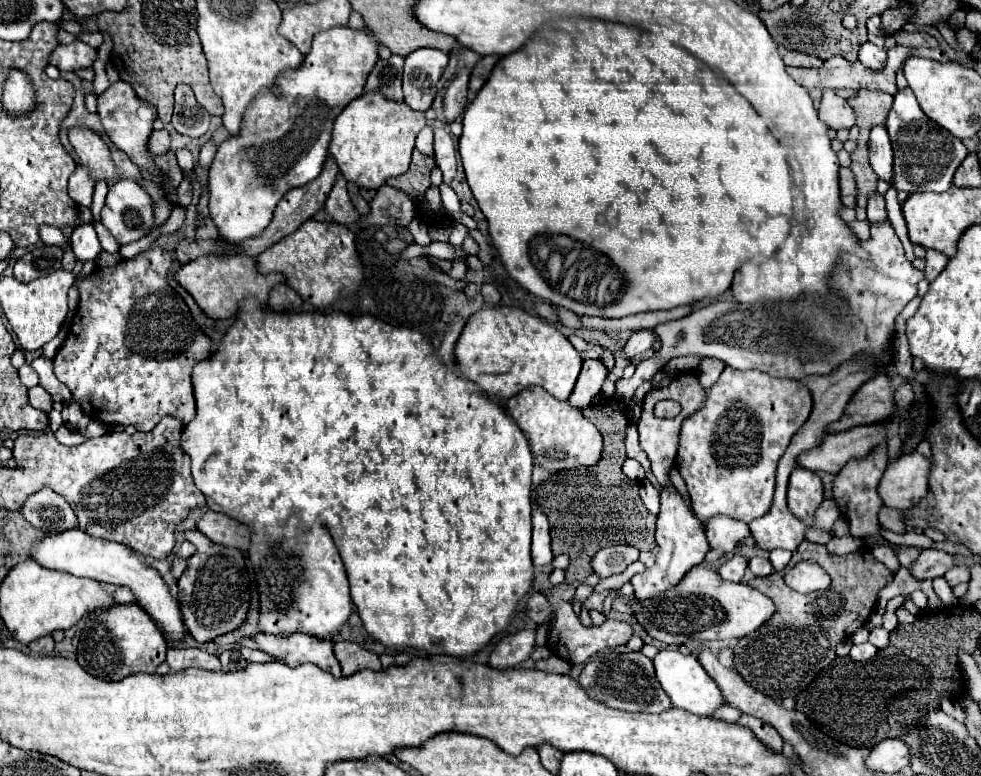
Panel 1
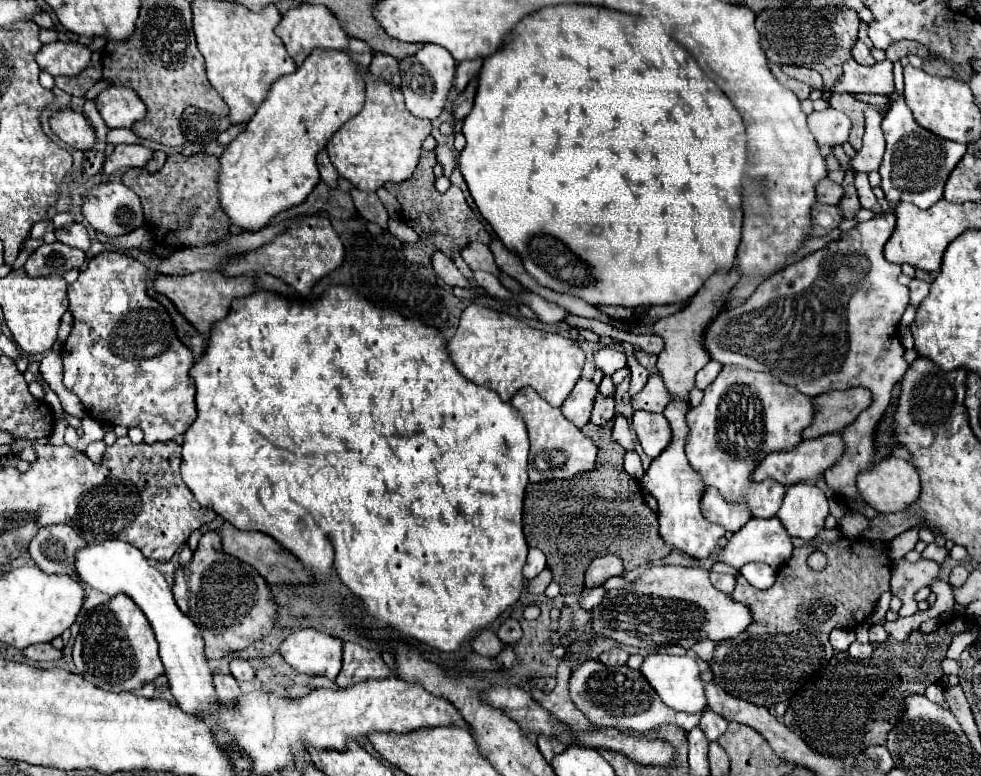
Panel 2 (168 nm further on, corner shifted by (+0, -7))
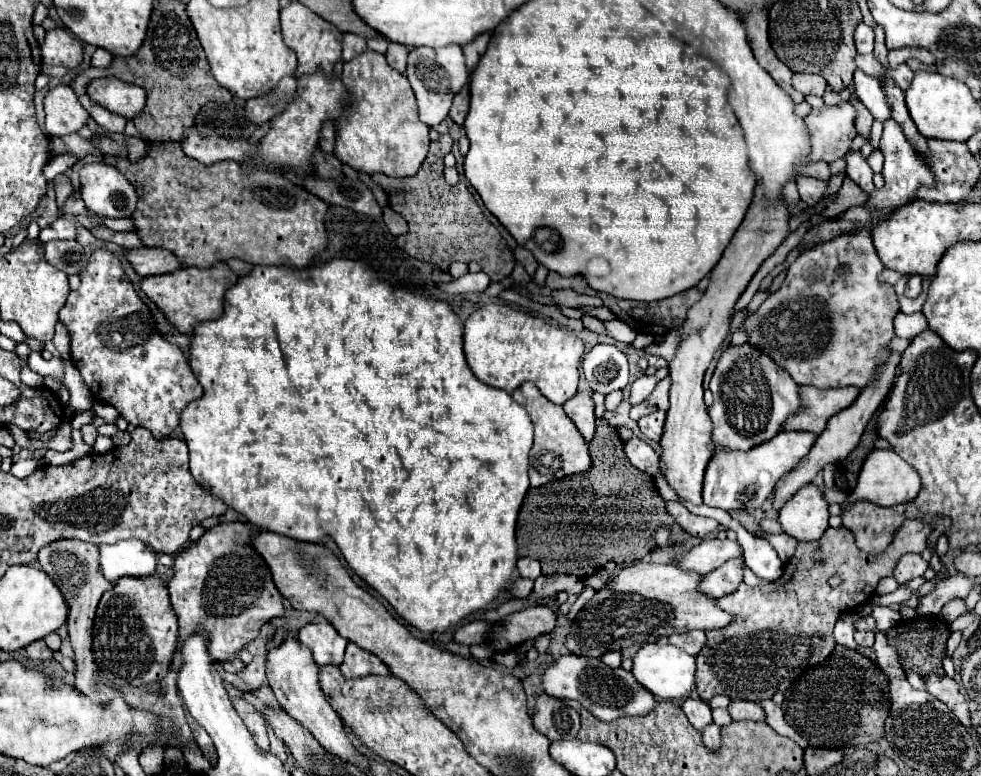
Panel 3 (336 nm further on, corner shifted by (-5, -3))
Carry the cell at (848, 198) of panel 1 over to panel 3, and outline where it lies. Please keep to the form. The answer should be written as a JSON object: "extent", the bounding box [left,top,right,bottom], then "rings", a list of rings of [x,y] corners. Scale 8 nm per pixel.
{"extent":[796,177,828,207],"rings":[[[798,177],[796,185],[798,185],[798,193],[802,201],[806,201],[810,207],[816,205],[828,189],[828,181],[820,181],[814,177]]]}

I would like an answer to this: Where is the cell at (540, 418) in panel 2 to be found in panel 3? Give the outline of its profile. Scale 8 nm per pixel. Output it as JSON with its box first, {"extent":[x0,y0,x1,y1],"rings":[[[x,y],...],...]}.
{"extent":[512,383,592,487],"rings":[[[522,383],[512,397],[530,413],[534,423],[534,447],[530,453],[530,485],[540,487],[548,481],[562,479],[566,475],[590,471],[592,459],[588,453],[588,443],[584,441],[582,433],[576,429],[574,421],[564,413],[560,405],[550,403],[534,383]]]}

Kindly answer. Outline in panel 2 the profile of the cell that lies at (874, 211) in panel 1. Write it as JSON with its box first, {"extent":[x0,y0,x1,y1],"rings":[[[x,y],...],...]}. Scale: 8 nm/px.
{"extent":[855,173,877,209],"rings":[[[855,173],[855,189],[857,189],[857,193],[859,193],[861,205],[867,207],[867,209],[873,209],[875,203],[877,203],[877,197],[873,195],[871,185],[869,185],[865,173]]]}

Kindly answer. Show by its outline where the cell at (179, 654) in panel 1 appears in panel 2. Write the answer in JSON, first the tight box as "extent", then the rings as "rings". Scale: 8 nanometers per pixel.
{"extent":[215,673,241,707],"rings":[[[215,673],[215,691],[217,691],[217,697],[221,701],[221,705],[225,707],[235,707],[239,697],[241,697],[241,689],[237,685],[237,681],[231,677],[231,675],[221,675],[221,673]]]}

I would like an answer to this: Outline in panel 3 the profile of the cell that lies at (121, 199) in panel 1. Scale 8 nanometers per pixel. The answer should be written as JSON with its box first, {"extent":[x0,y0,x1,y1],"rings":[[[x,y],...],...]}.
{"extent":[80,163,136,219],"rings":[[[104,163],[84,165],[80,169],[80,181],[82,201],[90,211],[110,219],[132,217],[136,211],[136,189],[116,167]]]}

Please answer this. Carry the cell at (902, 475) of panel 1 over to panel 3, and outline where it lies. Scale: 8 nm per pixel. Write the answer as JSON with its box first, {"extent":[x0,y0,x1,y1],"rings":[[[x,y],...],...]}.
{"extent":[854,449,922,507],"rings":[[[874,449],[860,471],[858,477],[858,485],[854,489],[854,499],[866,499],[870,503],[876,503],[880,507],[892,507],[892,505],[900,505],[900,503],[908,503],[912,501],[918,491],[920,491],[922,483],[920,483],[920,475],[918,471],[906,463],[900,455],[896,455],[894,451],[882,451],[882,449]]]}

